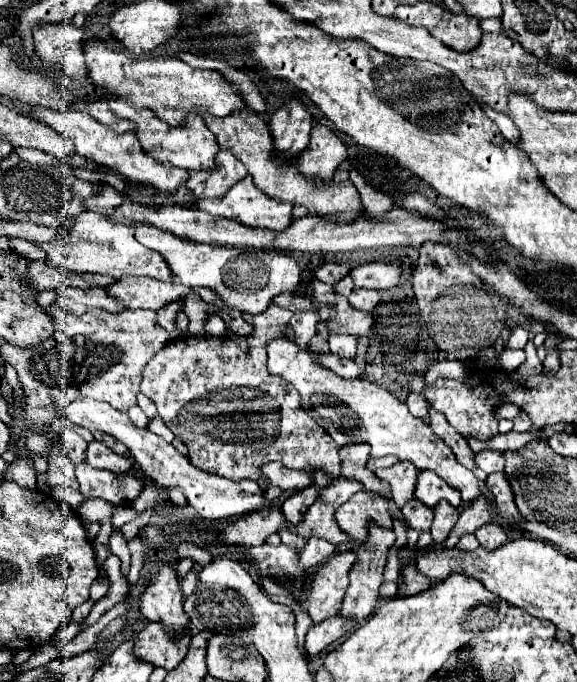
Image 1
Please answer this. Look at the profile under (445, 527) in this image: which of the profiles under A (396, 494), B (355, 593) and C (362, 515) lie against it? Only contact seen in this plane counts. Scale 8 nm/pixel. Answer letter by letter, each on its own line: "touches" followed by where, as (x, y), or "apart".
A: apart
B: apart
C: apart

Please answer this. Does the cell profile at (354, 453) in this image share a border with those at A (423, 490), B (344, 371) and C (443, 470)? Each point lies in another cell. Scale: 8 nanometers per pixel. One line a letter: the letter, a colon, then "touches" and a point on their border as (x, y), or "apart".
A: apart
B: apart
C: touches (359, 443)

